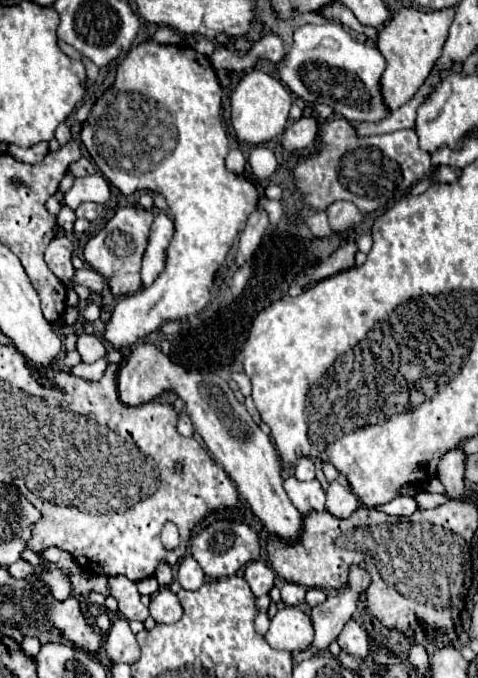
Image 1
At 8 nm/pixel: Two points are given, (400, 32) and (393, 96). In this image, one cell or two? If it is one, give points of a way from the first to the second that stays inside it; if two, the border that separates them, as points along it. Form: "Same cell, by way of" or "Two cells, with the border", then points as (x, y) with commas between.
Same cell, by way of (408, 87), (394, 97)

